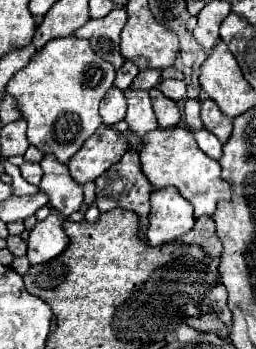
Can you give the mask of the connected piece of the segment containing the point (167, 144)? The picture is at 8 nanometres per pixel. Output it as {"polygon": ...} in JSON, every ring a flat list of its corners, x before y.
{"polygon":[[182,126,154,130,154,134,150,134,150,138,146,138,142,144,140,162,152,188,160,190,162,186,176,186,180,194,194,206,194,218,214,216,218,202,230,202,230,186,220,176,220,164,204,154,198,148,194,134]]}

